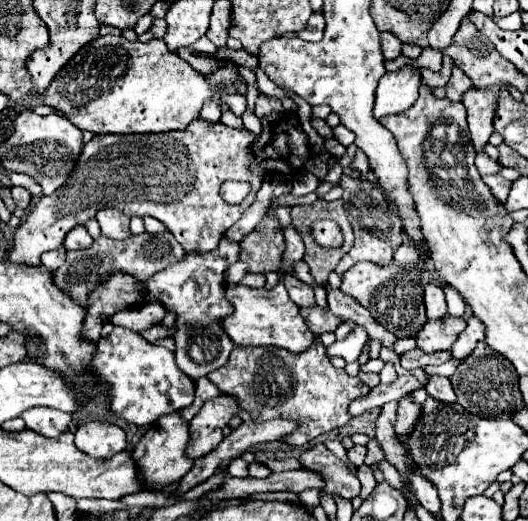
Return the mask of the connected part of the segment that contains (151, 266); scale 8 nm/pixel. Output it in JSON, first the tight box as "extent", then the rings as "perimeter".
{"extent":[55,231,185,309],"perimeter":[[[169,231],[157,233],[157,235],[151,235],[151,233],[131,235],[123,241],[115,241],[101,235],[97,241],[93,241],[89,249],[67,251],[65,263],[55,271],[55,283],[67,295],[71,295],[71,299],[75,299],[77,303],[83,303],[83,307],[87,309],[87,291],[97,287],[97,283],[105,275],[109,275],[109,271],[121,267],[123,271],[133,271],[137,279],[149,279],[149,275],[155,275],[157,271],[161,271],[161,267],[167,267],[169,263],[177,263],[181,255],[185,255],[185,251]]]}

